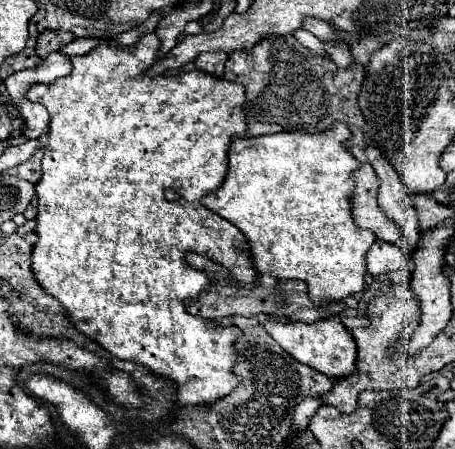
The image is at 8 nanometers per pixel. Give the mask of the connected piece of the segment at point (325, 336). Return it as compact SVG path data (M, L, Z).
M330 316L326 320L318 320L314 324L306 324L306 322L296 322L296 320L290 320L286 324L282 322L266 322L266 332L292 356L296 358L298 362L318 370L318 372L324 372L324 376L328 378L348 378L354 374L356 370L356 344L354 344L354 338L352 334L348 332L348 328L342 324L340 316Z

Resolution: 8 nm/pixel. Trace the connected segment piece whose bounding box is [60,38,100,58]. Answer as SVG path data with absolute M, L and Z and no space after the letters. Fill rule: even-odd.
M76 38L74 42L70 42L66 48L62 48L60 52L64 52L64 54L70 54L70 58L72 56L84 56L84 54L88 54L92 48L96 48L98 46L98 42L100 42L100 38Z

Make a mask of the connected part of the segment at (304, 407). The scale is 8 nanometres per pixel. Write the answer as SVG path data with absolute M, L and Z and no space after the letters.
M306 398L298 408L296 408L296 418L294 418L294 424L292 424L292 430L300 428L304 430L310 422L310 416L314 416L314 412L322 406L320 398Z

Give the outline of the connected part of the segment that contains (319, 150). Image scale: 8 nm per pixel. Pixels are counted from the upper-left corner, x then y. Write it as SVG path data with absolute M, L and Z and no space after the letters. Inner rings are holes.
M342 122L318 134L278 132L258 138L238 138L228 148L228 174L224 184L202 198L208 210L220 214L248 236L258 274L270 274L278 280L300 278L308 282L308 294L316 304L344 300L366 288L364 254L376 242L376 236L358 228L352 218L352 172L358 170L360 162L346 146L350 138L352 134Z

